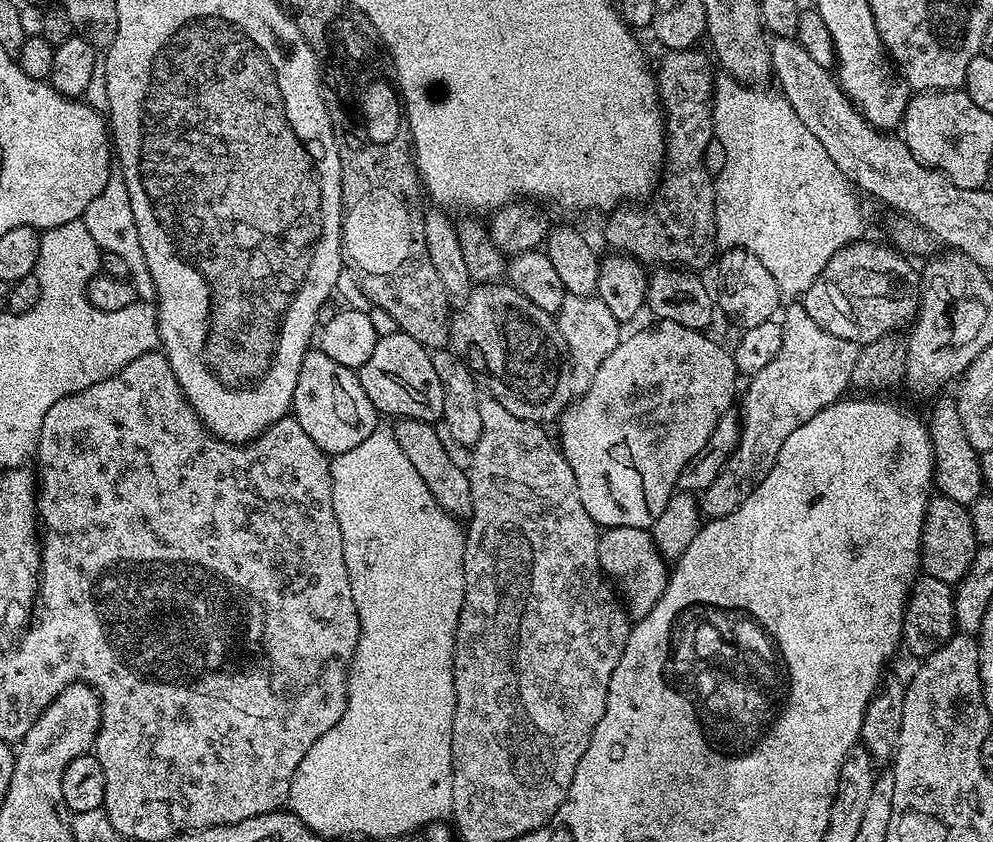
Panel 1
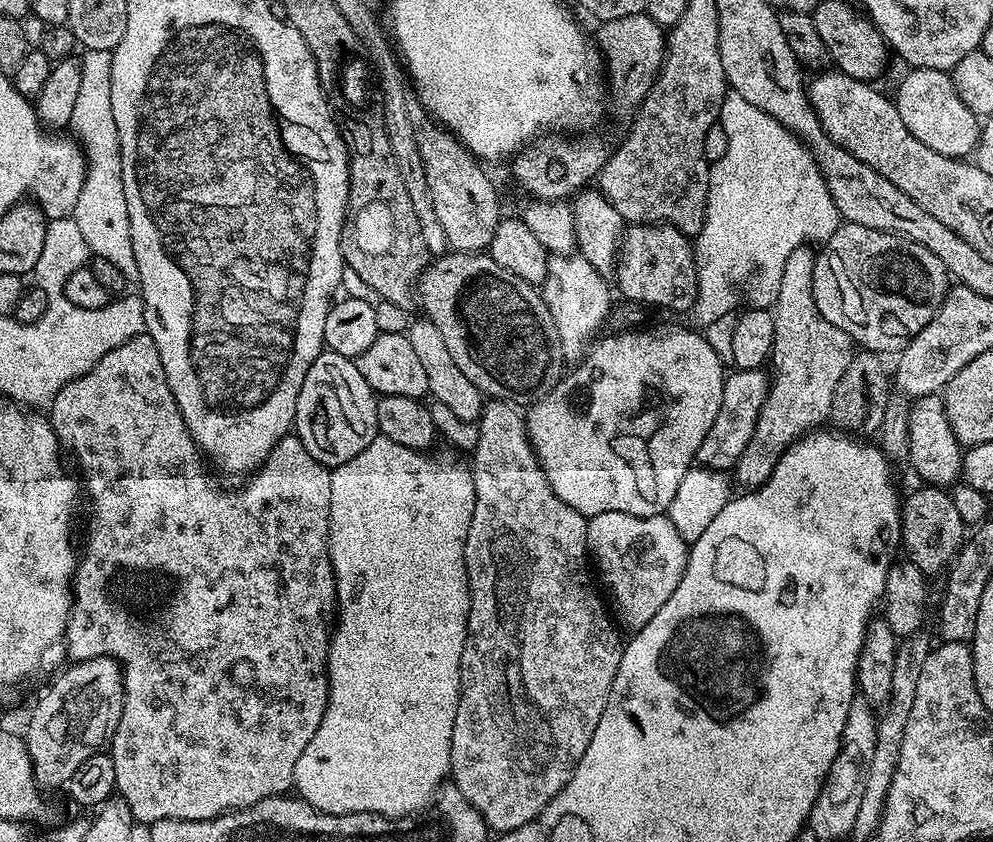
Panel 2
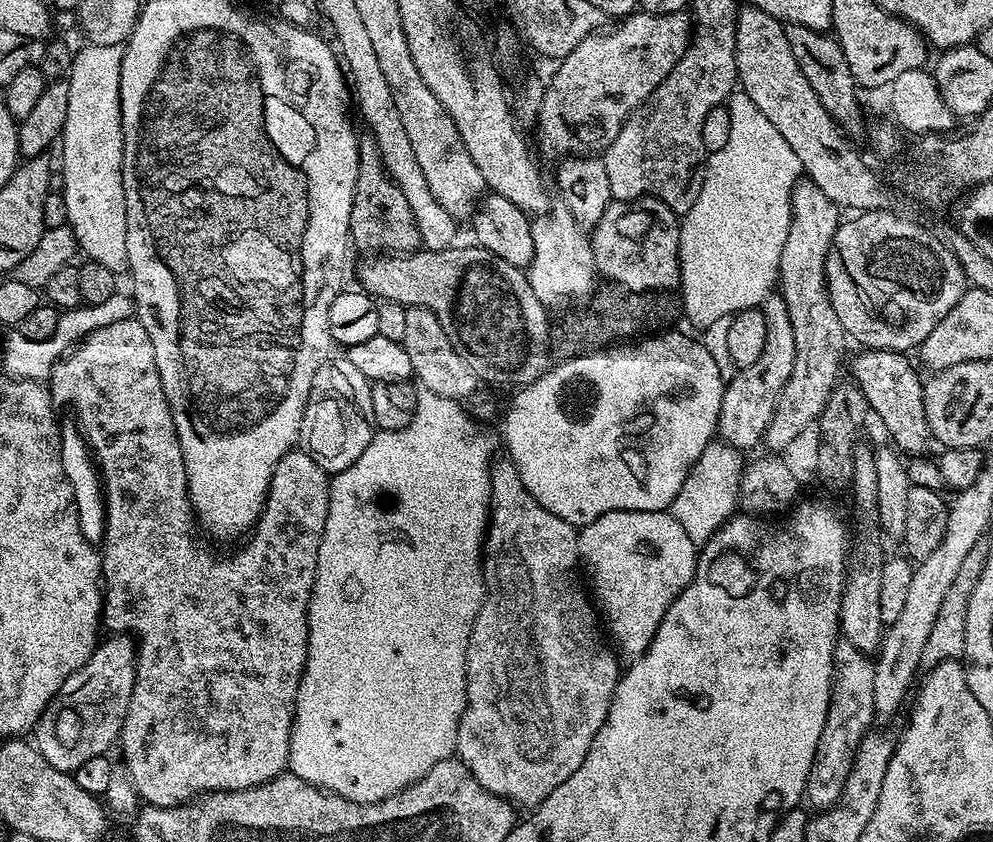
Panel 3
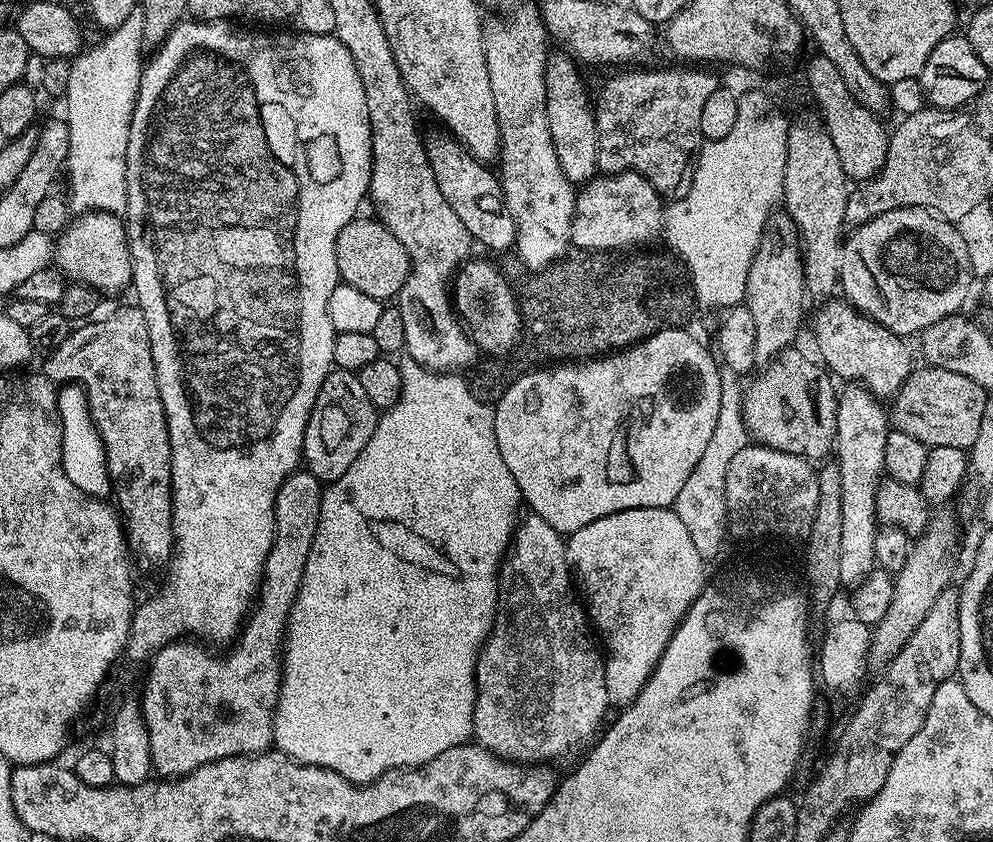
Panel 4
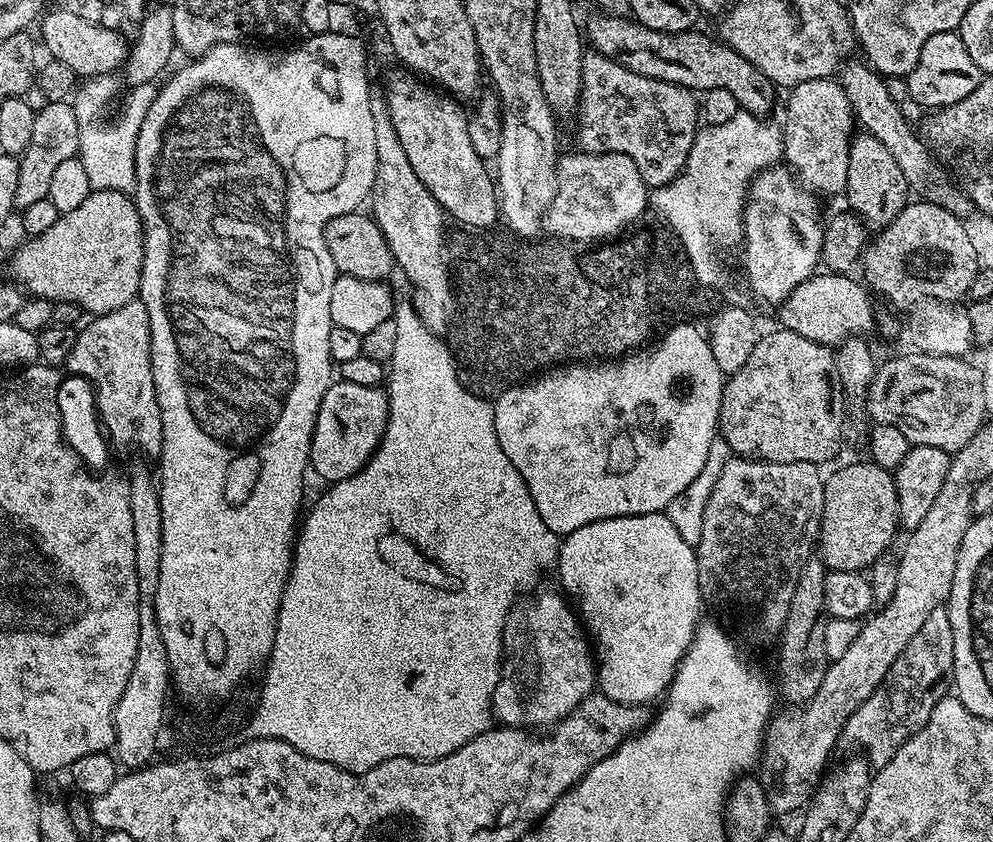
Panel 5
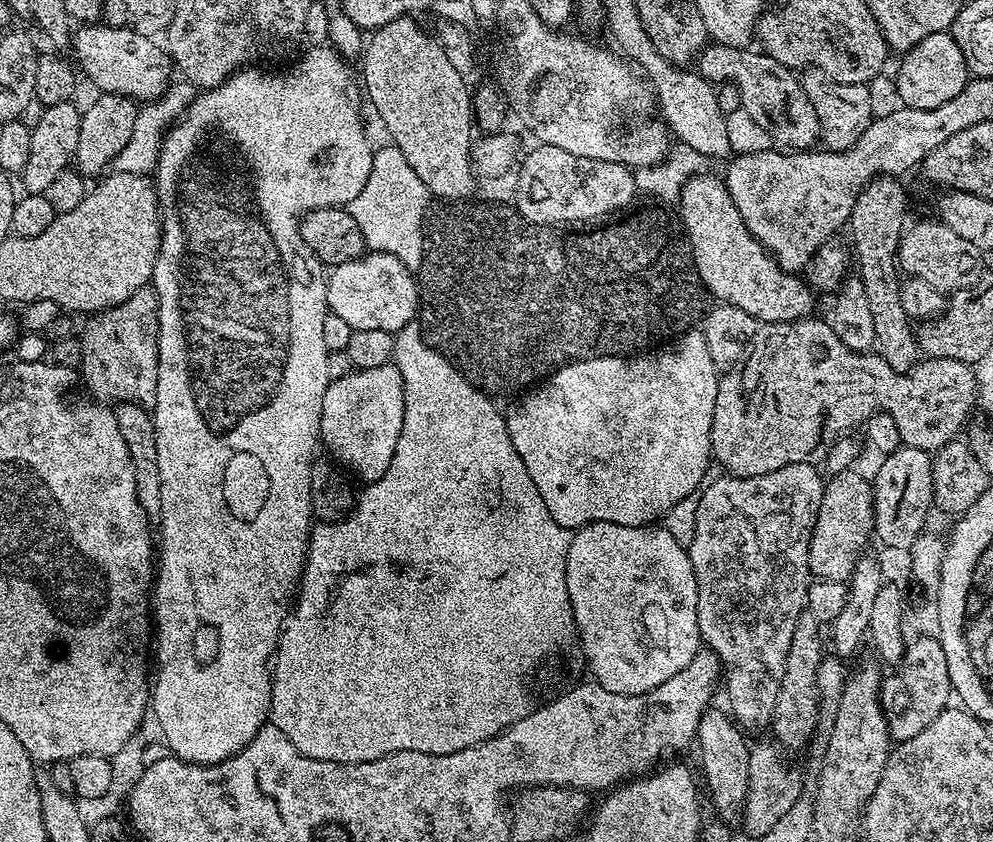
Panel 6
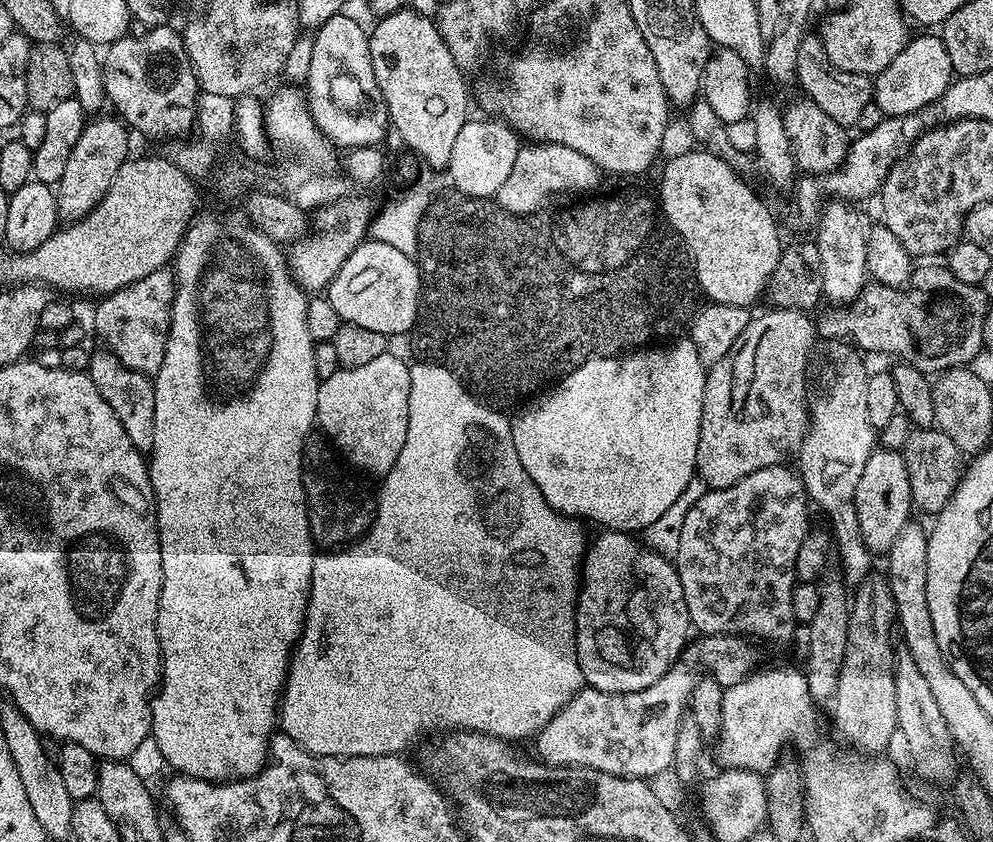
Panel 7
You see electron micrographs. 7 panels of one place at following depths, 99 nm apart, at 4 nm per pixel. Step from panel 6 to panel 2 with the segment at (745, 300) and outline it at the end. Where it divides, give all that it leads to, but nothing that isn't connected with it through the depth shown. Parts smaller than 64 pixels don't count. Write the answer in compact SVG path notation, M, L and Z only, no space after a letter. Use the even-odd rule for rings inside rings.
M939 393L917 397L911 403L908 410L908 433L910 442L907 463L912 464L913 470L924 479L921 481L925 485L947 489L961 479L964 461L962 445L950 426L943 397Z

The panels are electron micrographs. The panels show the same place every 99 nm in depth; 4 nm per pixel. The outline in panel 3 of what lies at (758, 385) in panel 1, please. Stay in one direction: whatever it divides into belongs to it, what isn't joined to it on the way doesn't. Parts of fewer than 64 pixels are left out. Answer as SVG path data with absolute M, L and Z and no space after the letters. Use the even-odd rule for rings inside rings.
M804 178L792 191L792 218L786 246L782 246L778 290L790 310L796 357L794 370L780 392L780 400L763 438L763 443L769 444L772 450L790 447L811 424L813 427L819 421L832 389L841 379L840 363L844 360L846 341L844 327L838 322L838 314L834 314L828 293L828 253L832 251L836 231L842 223L841 209L816 184Z

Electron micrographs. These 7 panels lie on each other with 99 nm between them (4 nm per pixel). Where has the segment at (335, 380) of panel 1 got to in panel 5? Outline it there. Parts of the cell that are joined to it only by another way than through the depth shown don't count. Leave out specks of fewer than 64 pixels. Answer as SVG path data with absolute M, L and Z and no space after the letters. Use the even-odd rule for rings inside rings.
M340 380L326 390L319 406L311 440L309 465L330 484L352 477L365 467L388 425L388 393L383 387L356 385Z

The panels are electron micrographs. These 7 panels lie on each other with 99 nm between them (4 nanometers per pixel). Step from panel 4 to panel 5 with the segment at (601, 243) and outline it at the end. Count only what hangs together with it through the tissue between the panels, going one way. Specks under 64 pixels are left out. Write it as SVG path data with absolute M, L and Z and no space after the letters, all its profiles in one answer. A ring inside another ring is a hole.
M575 151L557 159L556 193L544 215L543 231L564 240L607 241L623 233L620 231L649 207L650 189L634 166L634 158L613 152Z

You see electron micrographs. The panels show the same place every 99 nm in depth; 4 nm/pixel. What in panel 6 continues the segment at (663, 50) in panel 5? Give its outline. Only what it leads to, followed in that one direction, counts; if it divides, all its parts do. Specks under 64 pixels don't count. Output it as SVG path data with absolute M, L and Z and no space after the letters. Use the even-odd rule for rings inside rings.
M709 43L707 47L699 53L698 71L701 76L712 81L713 85L733 84L738 90L740 108L746 114L750 114L750 118L754 118L754 122L758 122L758 126L762 126L762 130L766 130L766 134L773 142L779 145L781 149L811 149L813 145L815 145L812 143L817 143L817 141L820 140L820 123L818 122L818 114L814 114L814 106L806 94L801 77L797 75L793 69L782 66L782 62L770 58L763 50L751 52L752 50L753 49L748 46L743 48L731 48L725 44Z

